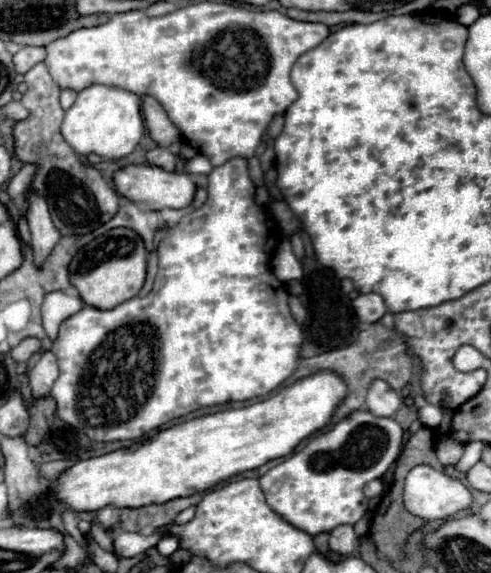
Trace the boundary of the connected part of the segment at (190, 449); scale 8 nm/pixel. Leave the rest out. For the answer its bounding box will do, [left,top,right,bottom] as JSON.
[25,372,347,524]

